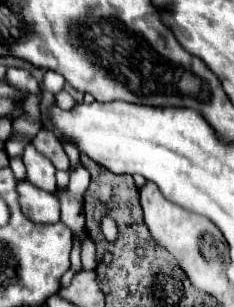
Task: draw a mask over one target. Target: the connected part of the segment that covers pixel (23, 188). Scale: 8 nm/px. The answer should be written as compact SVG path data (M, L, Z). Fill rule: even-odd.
M16 180L16 192L18 202L22 208L22 214L38 224L54 224L60 218L60 206L58 198L46 190L36 188L28 180Z

